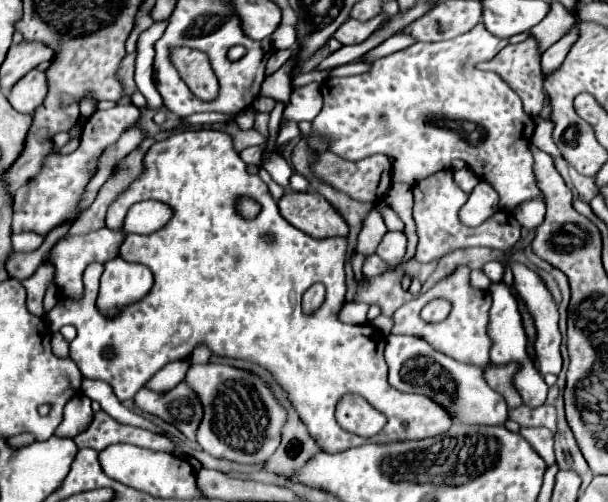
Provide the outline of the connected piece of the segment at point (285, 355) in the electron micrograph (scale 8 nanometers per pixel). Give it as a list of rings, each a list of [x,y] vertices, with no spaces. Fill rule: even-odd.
[[[188,128],[173,133],[171,137],[163,139],[163,141],[159,141],[159,143],[153,143],[153,147],[147,151],[147,155],[145,155],[145,159],[143,159],[143,171],[141,171],[141,175],[139,175],[139,177],[137,177],[137,179],[135,179],[135,181],[133,181],[133,183],[131,183],[131,185],[129,185],[129,187],[127,187],[127,189],[125,189],[125,191],[123,191],[111,205],[109,205],[105,218],[105,225],[107,227],[113,227],[113,229],[121,227],[123,217],[126,216],[126,211],[129,210],[133,203],[137,203],[137,201],[147,201],[147,199],[167,203],[167,205],[173,209],[173,217],[169,219],[169,223],[167,223],[161,231],[155,231],[155,233],[149,233],[149,235],[127,235],[127,239],[125,239],[123,245],[121,245],[121,257],[127,259],[127,261],[143,263],[143,265],[147,265],[147,267],[153,271],[153,279],[155,279],[155,283],[153,283],[151,291],[149,291],[143,299],[131,303],[129,307],[123,307],[115,317],[105,317],[105,315],[97,309],[99,277],[101,277],[104,267],[101,263],[91,263],[91,265],[85,269],[85,273],[83,273],[83,285],[85,285],[83,297],[79,297],[79,299],[65,297],[65,299],[61,299],[61,301],[53,307],[53,311],[47,313],[47,323],[49,323],[49,327],[59,329],[59,327],[63,327],[63,325],[73,325],[73,327],[77,329],[77,337],[75,337],[75,339],[71,341],[71,345],[69,345],[69,357],[75,361],[75,365],[79,367],[79,371],[81,371],[83,377],[87,377],[87,379],[101,379],[101,381],[105,381],[105,383],[109,383],[109,385],[113,387],[113,393],[117,395],[117,399],[119,399],[119,401],[127,401],[127,399],[133,399],[133,395],[143,387],[143,383],[147,383],[147,379],[151,379],[151,377],[153,377],[159,369],[163,369],[167,363],[173,363],[173,361],[185,361],[185,359],[191,357],[191,353],[193,353],[199,345],[205,345],[205,347],[207,347],[213,355],[217,355],[217,357],[243,359],[243,361],[249,361],[249,363],[255,363],[255,365],[267,369],[267,371],[277,379],[277,383],[283,387],[283,391],[287,393],[289,403],[295,407],[299,419],[301,419],[301,423],[307,427],[309,435],[315,439],[315,443],[317,443],[325,453],[339,453],[339,451],[345,451],[345,449],[359,447],[359,445],[367,443],[367,439],[357,437],[357,435],[351,435],[351,433],[343,431],[343,429],[335,423],[335,405],[337,405],[339,399],[341,399],[343,395],[347,395],[347,393],[357,393],[357,395],[361,395],[371,407],[375,407],[377,411],[381,411],[381,413],[387,417],[387,425],[383,427],[383,431],[377,433],[377,435],[373,435],[373,437],[369,439],[369,441],[373,441],[373,443],[411,441],[411,439],[423,439],[425,435],[433,435],[433,437],[435,437],[435,435],[441,435],[443,431],[447,431],[447,429],[453,425],[453,419],[447,415],[447,411],[443,411],[443,407],[439,407],[439,405],[437,405],[435,401],[431,401],[429,397],[425,397],[425,395],[413,395],[413,393],[401,393],[401,391],[395,391],[395,389],[387,383],[387,363],[385,363],[385,359],[383,359],[385,335],[379,335],[379,331],[375,331],[375,327],[371,327],[371,325],[345,325],[343,321],[339,321],[337,315],[339,315],[339,311],[341,311],[343,305],[345,305],[345,269],[343,269],[343,265],[345,265],[347,239],[339,237],[339,239],[323,239],[323,241],[319,241],[319,239],[313,239],[313,237],[305,235],[303,231],[295,229],[293,225],[289,225],[289,223],[281,217],[275,199],[271,197],[267,185],[259,179],[259,175],[249,175],[249,173],[245,171],[245,163],[243,163],[243,161],[239,159],[239,155],[233,151],[231,137],[229,137],[227,133],[221,133],[221,131],[218,130],[205,128],[197,130]],[[241,197],[249,197],[249,199],[253,199],[253,201],[257,201],[257,203],[261,205],[261,211],[259,211],[257,217],[253,217],[253,219],[245,219],[245,217],[241,217],[241,213],[237,211],[237,201],[239,201]],[[263,235],[271,235],[271,241],[265,241]],[[315,281],[325,285],[327,295],[325,295],[325,303],[323,303],[323,307],[321,307],[319,311],[315,311],[313,315],[307,317],[307,315],[301,313],[301,297],[303,297],[303,293],[305,293]],[[105,349],[111,349],[111,351],[113,351],[113,357],[111,357],[111,359],[103,357],[103,351],[105,351]]]

